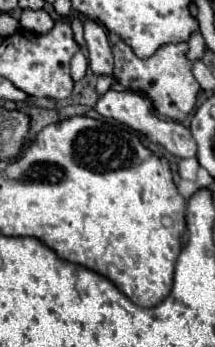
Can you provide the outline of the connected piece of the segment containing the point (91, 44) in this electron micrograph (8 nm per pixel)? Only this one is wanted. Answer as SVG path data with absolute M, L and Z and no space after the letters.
M91 20L85 22L85 42L89 50L89 68L95 76L113 74L113 54L107 40L107 30Z

